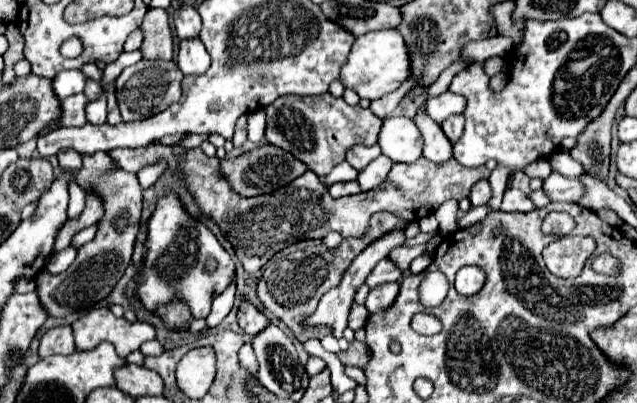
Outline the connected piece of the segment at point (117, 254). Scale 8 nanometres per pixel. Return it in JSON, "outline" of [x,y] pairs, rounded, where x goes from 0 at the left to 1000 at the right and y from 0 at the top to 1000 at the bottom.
{"outline":[[[152,377],[149,387],[130,387],[130,417],[121,437],[121,457],[137,476],[149,476],[159,486],[165,531],[155,546],[152,581],[143,600],[124,615],[118,650],[105,680],[80,685],[77,675],[64,675],[58,685],[58,725],[64,754],[86,789],[102,789],[118,774],[133,774],[146,764],[152,749],[168,739],[181,705],[196,680],[199,655],[206,650],[212,586],[221,546],[221,457],[209,427],[196,427],[181,412],[168,377]]]}

